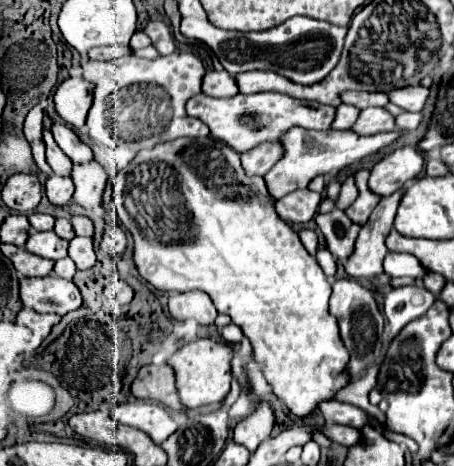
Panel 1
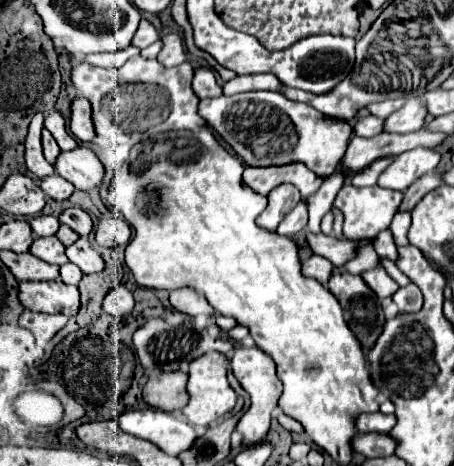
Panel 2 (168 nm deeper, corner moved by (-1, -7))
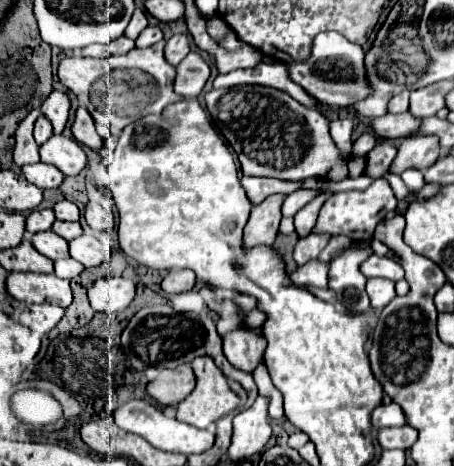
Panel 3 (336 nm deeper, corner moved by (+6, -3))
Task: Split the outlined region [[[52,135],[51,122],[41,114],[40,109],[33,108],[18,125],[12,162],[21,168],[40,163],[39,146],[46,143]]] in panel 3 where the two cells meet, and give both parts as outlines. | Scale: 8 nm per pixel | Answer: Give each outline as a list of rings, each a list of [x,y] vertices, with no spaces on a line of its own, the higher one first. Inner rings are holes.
[[[33,108],[18,125],[15,133],[16,145],[12,154],[12,162],[18,167],[40,163],[39,145],[34,139],[34,124],[40,115],[40,109]]]
[[[43,114],[40,115],[34,124],[35,142],[37,142],[37,145],[41,146],[43,143],[46,143],[52,135],[54,134],[52,131],[51,122],[49,122]]]

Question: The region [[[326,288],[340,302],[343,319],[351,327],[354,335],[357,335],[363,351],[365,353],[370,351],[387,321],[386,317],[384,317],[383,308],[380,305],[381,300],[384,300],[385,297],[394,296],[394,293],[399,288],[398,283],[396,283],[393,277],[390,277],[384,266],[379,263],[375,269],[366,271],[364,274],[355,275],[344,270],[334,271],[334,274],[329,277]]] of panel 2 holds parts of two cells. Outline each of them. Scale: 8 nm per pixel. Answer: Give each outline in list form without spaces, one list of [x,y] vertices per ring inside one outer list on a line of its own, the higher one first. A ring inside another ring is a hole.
[[[380,263],[375,269],[361,274],[361,277],[364,278],[368,287],[372,289],[372,292],[379,300],[394,296],[394,293],[396,293],[396,290],[399,288],[395,279],[390,277],[390,274],[385,271],[384,266]]]
[[[344,270],[334,271],[334,274],[329,277],[326,288],[340,302],[343,319],[351,327],[354,335],[357,335],[358,340],[362,344],[363,351],[365,353],[370,351],[387,321],[386,317],[384,317],[383,308],[380,305],[381,300],[368,287],[361,274],[355,275]]]

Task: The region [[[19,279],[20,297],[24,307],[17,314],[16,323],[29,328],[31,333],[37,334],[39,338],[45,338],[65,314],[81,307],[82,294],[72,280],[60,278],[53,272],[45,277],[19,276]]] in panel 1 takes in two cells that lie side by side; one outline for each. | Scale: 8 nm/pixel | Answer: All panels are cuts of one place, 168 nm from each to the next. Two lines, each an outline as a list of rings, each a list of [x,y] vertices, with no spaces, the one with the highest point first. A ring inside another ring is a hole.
[[[50,272],[45,277],[22,277],[20,297],[25,308],[35,312],[53,313],[59,317],[81,307],[82,294],[72,280]]]
[[[23,307],[16,317],[16,323],[31,330],[32,334],[37,334],[39,338],[45,338],[51,328],[60,322],[61,317],[53,313],[40,313]]]

